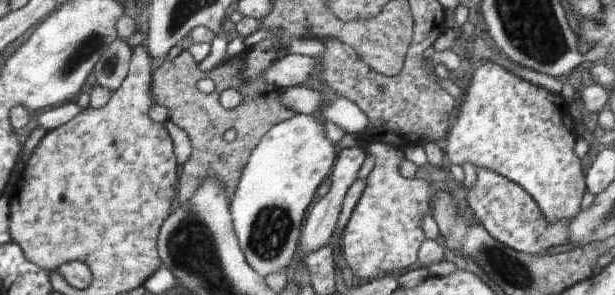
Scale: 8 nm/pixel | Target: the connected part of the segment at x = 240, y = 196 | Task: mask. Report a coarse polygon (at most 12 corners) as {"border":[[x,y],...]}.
{"border":[[319,115],[252,150],[229,210],[262,278],[291,271],[336,162]]}

